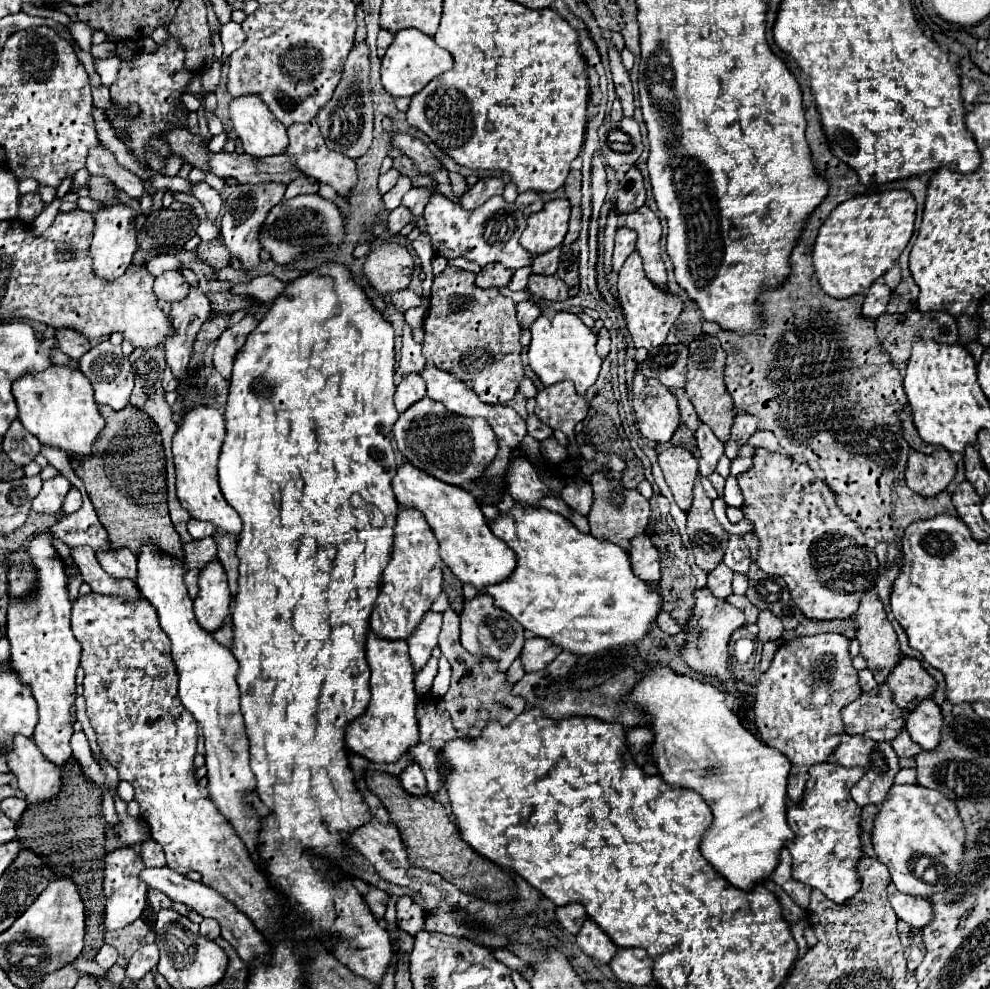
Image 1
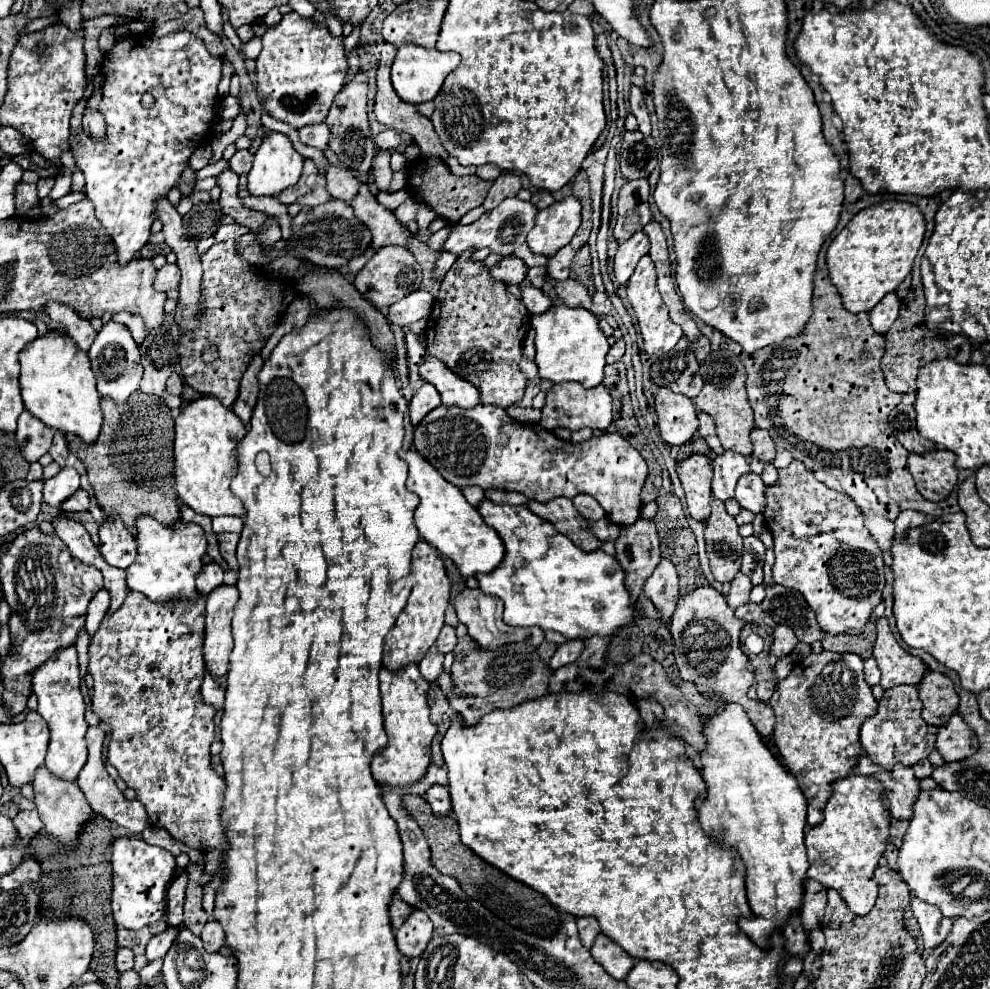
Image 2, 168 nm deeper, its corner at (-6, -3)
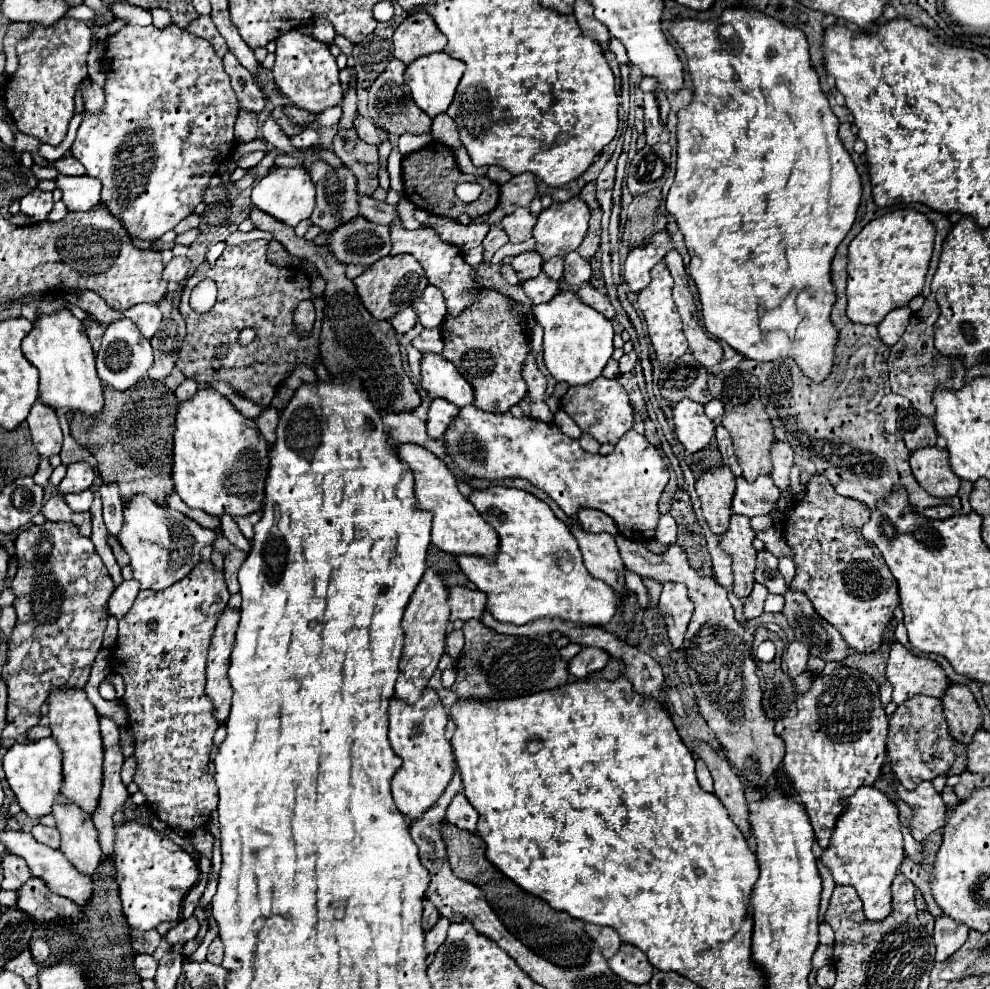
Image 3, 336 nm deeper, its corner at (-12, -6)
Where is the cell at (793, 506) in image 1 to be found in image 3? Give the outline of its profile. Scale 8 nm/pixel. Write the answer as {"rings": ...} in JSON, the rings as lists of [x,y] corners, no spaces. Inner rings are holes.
{"rings":[[[815,474],[805,486],[805,496],[781,522],[797,568],[791,588],[805,592],[817,614],[833,624],[857,652],[875,652],[881,646],[883,630],[899,606],[897,584],[881,552],[863,540],[861,528],[867,520],[869,510],[863,502],[839,496],[825,476]]]}

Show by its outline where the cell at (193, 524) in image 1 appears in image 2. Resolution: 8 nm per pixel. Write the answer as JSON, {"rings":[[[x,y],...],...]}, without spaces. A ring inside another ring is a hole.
{"rings":[[[213,517],[213,531],[219,533],[241,533],[243,519],[241,517]]]}

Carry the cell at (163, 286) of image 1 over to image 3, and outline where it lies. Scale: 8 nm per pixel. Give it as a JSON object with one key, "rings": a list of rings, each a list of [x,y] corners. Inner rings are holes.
{"rings":[[[185,256],[173,258],[163,270],[163,280],[165,282],[181,282],[187,278],[187,272],[189,272],[189,260]]]}

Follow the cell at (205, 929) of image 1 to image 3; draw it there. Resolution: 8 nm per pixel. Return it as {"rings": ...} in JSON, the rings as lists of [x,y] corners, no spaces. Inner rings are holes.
{"rings":[[[215,938],[215,940],[211,942],[209,952],[207,952],[207,960],[209,960],[211,964],[221,964],[221,960],[223,960],[223,944],[221,944],[219,938]]]}

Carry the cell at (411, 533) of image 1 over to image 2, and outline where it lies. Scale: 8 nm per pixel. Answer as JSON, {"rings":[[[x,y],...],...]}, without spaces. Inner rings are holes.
{"rings":[[[419,541],[413,549],[413,569],[409,573],[409,581],[413,583],[409,601],[385,641],[383,665],[387,669],[393,669],[393,673],[405,669],[407,665],[419,663],[427,655],[429,647],[435,643],[435,639],[443,627],[443,615],[449,605],[449,587],[451,585],[445,575],[443,561],[437,555],[437,551],[425,541]]]}

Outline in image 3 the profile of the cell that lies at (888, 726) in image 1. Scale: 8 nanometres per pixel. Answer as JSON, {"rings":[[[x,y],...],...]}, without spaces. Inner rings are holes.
{"rings":[[[913,696],[911,700],[897,706],[889,716],[889,734],[887,734],[887,758],[899,782],[913,790],[923,780],[933,780],[939,774],[947,774],[955,760],[957,742],[947,732],[947,722],[943,716],[943,706],[939,698]]]}

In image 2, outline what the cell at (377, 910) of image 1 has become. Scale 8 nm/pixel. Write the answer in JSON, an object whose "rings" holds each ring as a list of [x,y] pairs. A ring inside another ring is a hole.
{"rings":[[[401,897],[393,899],[393,905],[389,909],[389,915],[391,915],[391,921],[393,921],[393,929],[395,931],[405,923],[405,919],[411,915],[411,911],[413,911],[413,907],[407,905]]]}

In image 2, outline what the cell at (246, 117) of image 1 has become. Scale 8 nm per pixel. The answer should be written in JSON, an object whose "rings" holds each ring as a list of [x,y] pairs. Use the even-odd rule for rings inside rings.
{"rings":[[[271,131],[255,153],[247,191],[255,197],[275,197],[297,185],[301,169],[303,157],[293,149],[289,137]]]}

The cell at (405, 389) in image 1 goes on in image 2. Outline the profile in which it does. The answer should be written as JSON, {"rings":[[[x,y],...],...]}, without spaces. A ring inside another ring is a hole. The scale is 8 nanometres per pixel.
{"rings":[[[423,383],[423,387],[413,395],[413,399],[409,403],[409,415],[411,415],[413,427],[419,425],[421,419],[439,405],[441,405],[441,397],[439,397],[437,389],[429,383]]]}

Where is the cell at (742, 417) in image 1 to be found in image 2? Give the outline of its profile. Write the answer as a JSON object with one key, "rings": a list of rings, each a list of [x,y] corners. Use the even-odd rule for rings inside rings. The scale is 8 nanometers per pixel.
{"rings":[[[755,429],[751,439],[753,439],[755,453],[749,457],[749,465],[751,465],[753,473],[761,475],[765,463],[773,463],[773,459],[775,459],[775,443],[771,441],[769,433],[765,433],[763,429]]]}

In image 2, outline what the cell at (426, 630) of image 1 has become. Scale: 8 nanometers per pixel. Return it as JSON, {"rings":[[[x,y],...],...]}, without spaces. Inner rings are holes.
{"rings":[[[445,625],[445,627],[441,629],[441,635],[439,635],[439,639],[437,639],[435,645],[437,645],[437,649],[439,649],[441,653],[451,653],[451,651],[455,649],[455,645],[457,645],[455,629],[449,627],[449,625]]]}

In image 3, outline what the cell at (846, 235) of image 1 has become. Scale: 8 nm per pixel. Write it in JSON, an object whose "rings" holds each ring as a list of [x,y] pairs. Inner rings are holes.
{"rings":[[[895,210],[889,212],[881,218],[871,220],[849,244],[847,250],[847,316],[855,322],[855,324],[879,324],[885,314],[893,308],[905,306],[909,304],[909,300],[917,294],[921,294],[923,282],[925,282],[925,274],[929,270],[929,260],[931,260],[931,252],[933,252],[933,240],[935,240],[935,228],[931,224],[931,220],[917,212],[917,210]]]}

